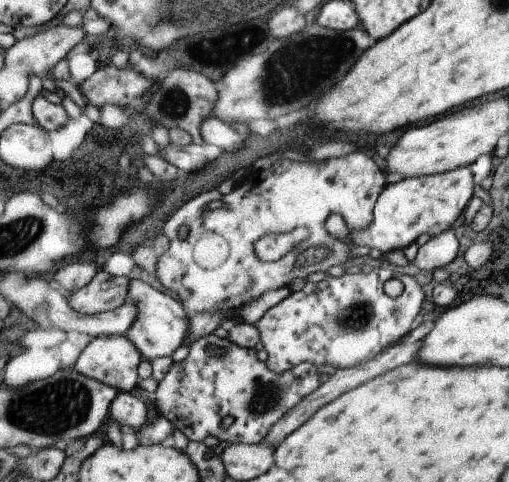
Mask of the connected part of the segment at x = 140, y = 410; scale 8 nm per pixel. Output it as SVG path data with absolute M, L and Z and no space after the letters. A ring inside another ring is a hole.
M118 391L109 408L109 419L120 426L125 424L139 429L148 421L146 402L136 392Z

